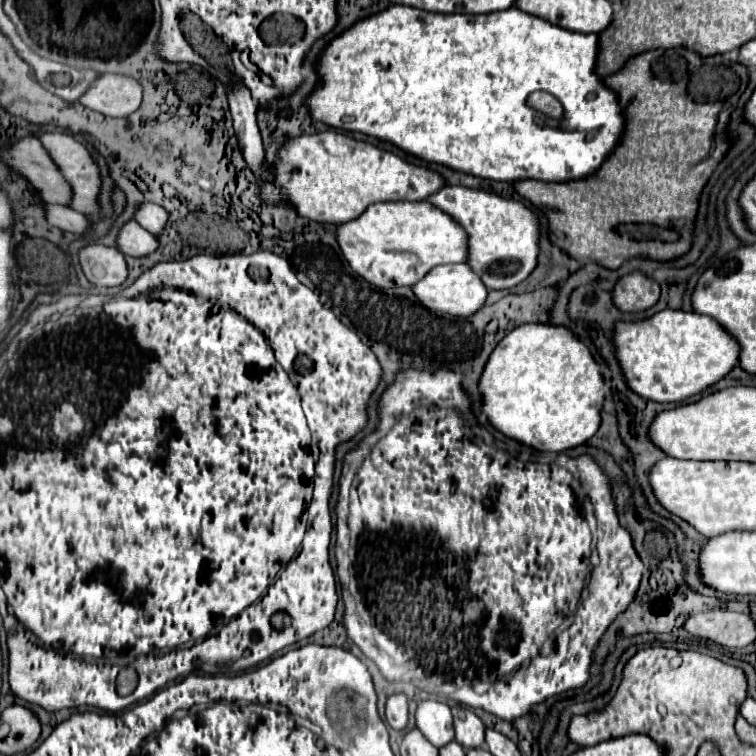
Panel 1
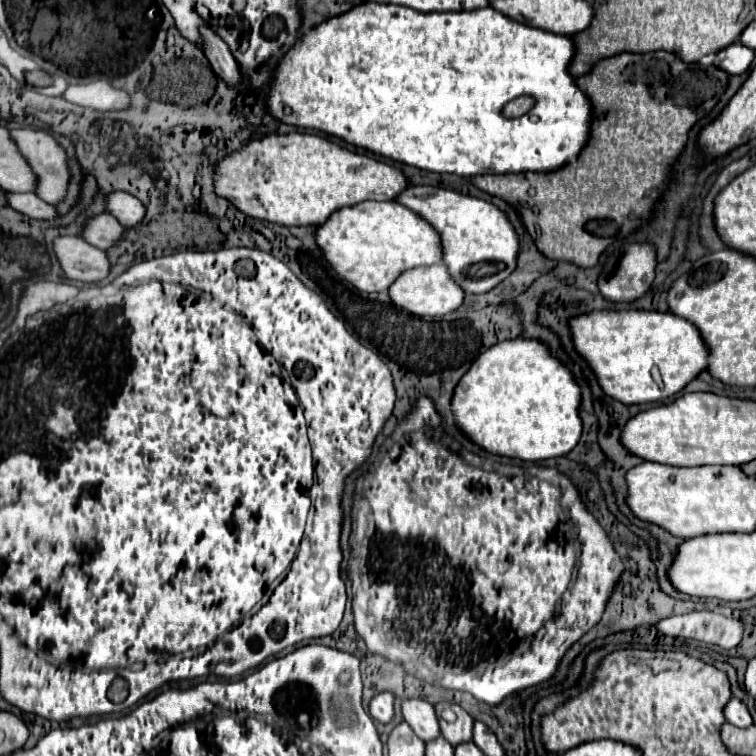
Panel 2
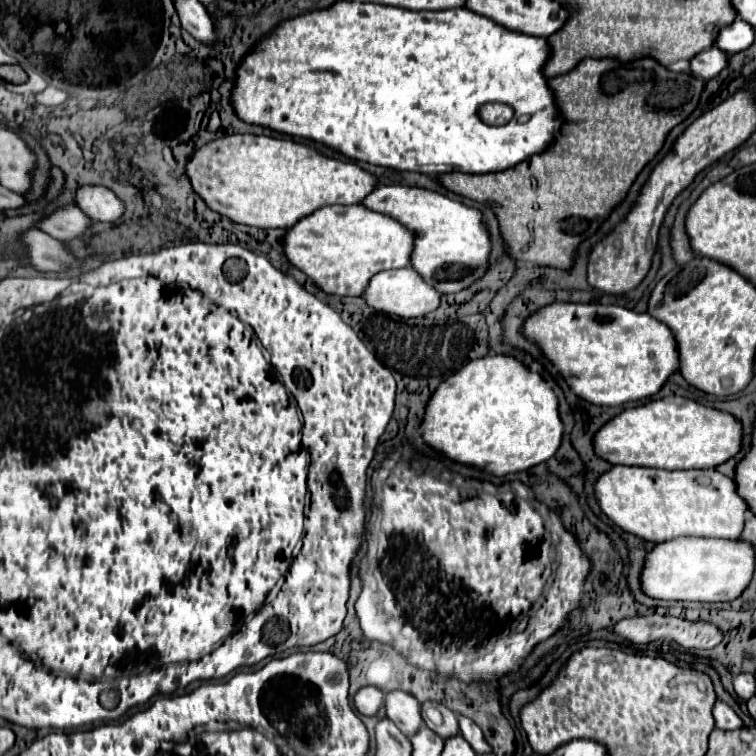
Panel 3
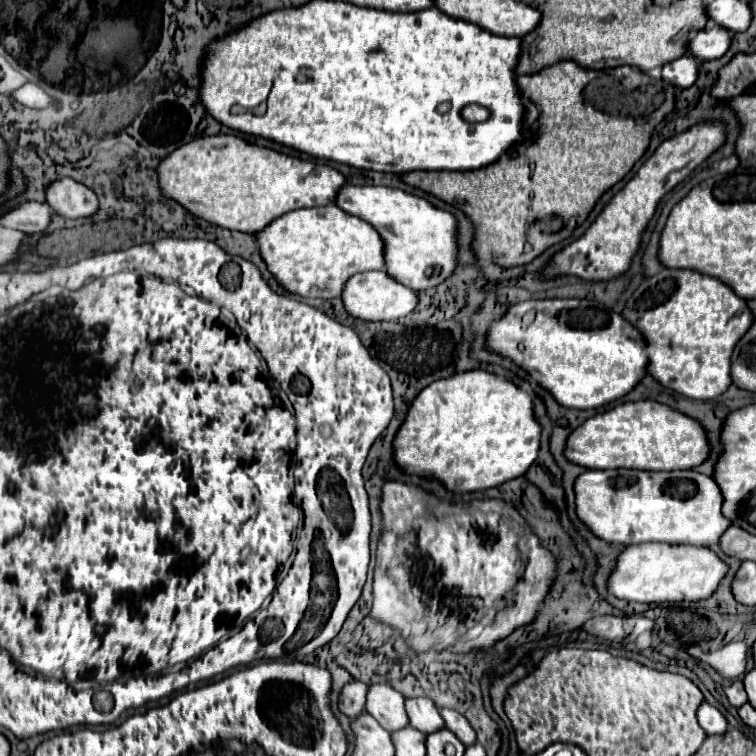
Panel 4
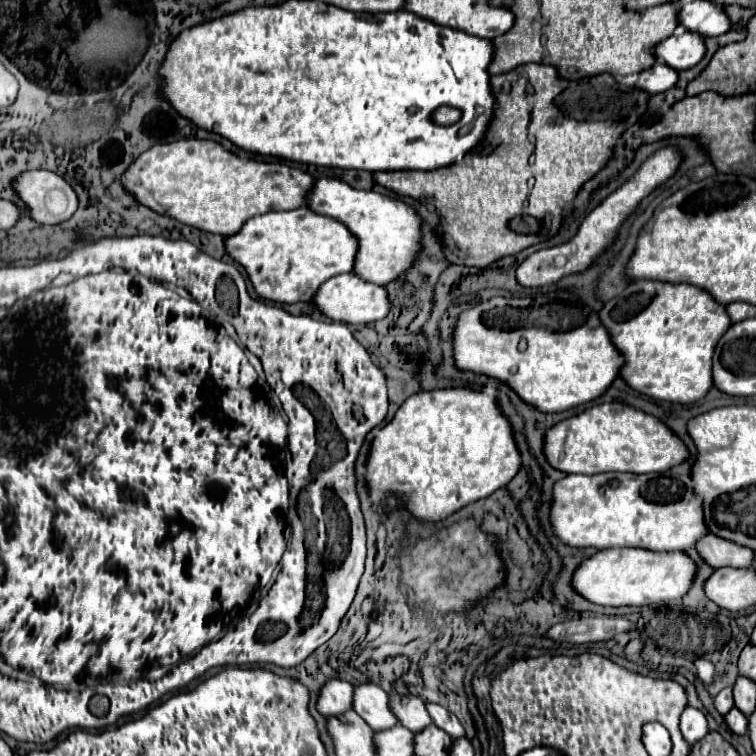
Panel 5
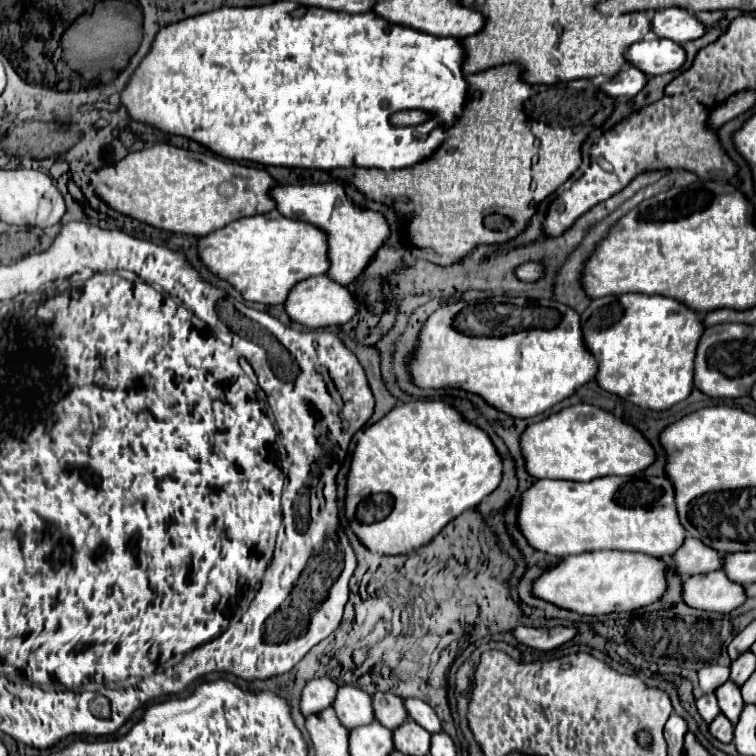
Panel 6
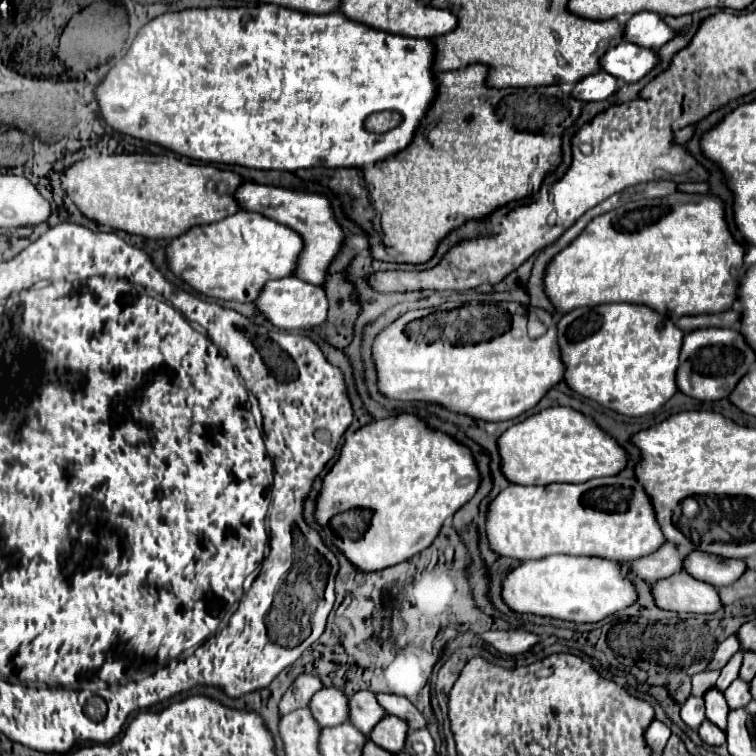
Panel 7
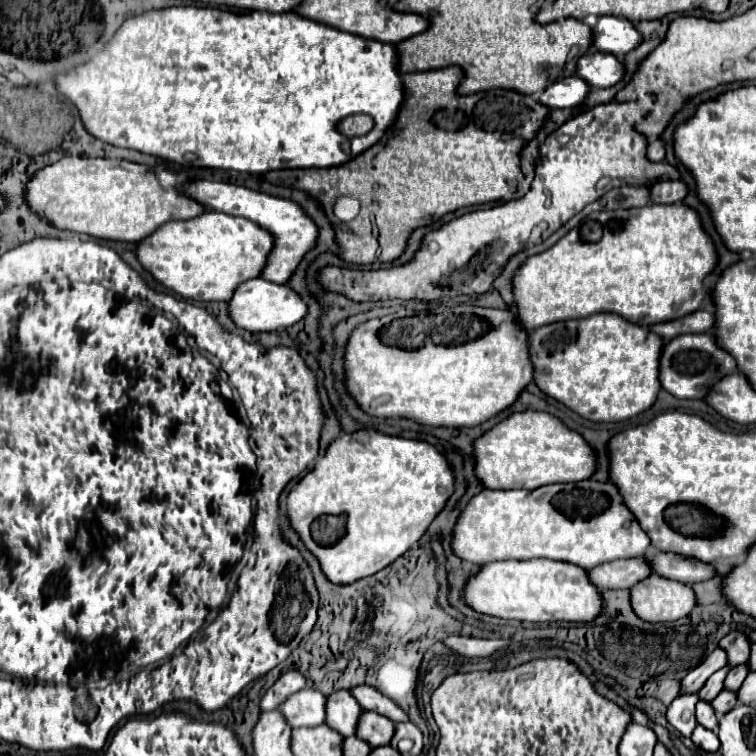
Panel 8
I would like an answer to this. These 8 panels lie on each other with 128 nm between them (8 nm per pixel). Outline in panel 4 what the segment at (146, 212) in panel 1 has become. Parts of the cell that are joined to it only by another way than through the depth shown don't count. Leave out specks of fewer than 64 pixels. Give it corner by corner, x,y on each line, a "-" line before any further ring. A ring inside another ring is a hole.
58,178
50,184
46,202
64,218
90,218
100,210
96,192
72,178

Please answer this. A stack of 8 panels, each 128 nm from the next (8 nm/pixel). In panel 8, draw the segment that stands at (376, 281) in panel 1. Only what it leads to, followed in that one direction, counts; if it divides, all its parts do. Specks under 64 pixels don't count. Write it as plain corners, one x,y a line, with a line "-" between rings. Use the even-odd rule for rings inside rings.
206,212
206,216
194,220
174,220
160,226
140,242
138,260
160,284
186,300
228,302
236,284
258,278
264,272
272,244
276,244
274,236
252,224
252,220

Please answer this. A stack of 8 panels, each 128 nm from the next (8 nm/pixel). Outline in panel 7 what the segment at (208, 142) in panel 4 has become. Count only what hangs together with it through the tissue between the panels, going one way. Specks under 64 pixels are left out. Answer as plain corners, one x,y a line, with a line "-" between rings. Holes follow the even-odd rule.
116,154
108,158
84,158
70,166
64,178
68,200
74,202
84,216
96,220
102,226
154,240
176,238
194,226
212,224
240,212
242,208
234,192
242,184
246,184
246,180
232,170
220,170
212,164
188,164
184,158
174,154

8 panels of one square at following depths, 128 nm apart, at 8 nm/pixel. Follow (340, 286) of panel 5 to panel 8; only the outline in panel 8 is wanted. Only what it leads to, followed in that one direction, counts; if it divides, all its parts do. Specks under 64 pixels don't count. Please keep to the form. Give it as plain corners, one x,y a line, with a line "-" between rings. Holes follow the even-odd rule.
254,278
244,284
240,284
230,300
230,316
232,320
250,332
270,332
270,330
284,330
296,322
300,322
308,314
308,304
302,300
302,296
290,288
272,284
264,278

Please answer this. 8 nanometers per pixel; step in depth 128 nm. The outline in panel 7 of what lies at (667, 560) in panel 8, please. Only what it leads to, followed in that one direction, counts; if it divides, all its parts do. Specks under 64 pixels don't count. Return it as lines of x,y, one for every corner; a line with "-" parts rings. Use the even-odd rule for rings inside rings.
690,552
684,564
684,572
696,576
698,580
708,580
714,586
730,586
734,584
744,572
744,560
724,560
722,556
708,556
708,552

